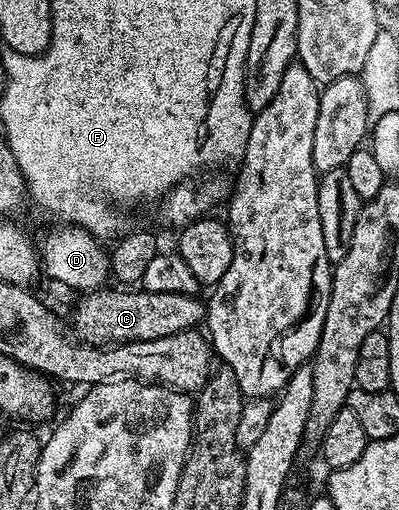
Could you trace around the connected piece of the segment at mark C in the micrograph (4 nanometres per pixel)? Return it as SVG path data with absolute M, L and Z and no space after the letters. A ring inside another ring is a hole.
M106 286L95 292L86 292L80 297L73 312L71 332L76 339L98 346L130 344L155 338L167 338L171 334L188 332L204 321L207 308L197 296L187 294L155 294L144 290L118 290Z

